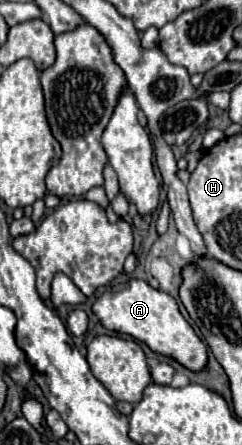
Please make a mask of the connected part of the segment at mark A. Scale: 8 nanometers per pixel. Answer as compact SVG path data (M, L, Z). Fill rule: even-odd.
M132 278L124 284L108 288L96 300L92 310L98 316L98 320L102 322L102 326L106 326L108 330L132 336L132 338L144 342L152 352L174 358L176 362L180 362L184 368L188 368L192 372L200 372L208 366L208 348L196 336L196 332L186 322L186 318L180 314L176 300L170 294L152 288L144 280Z

